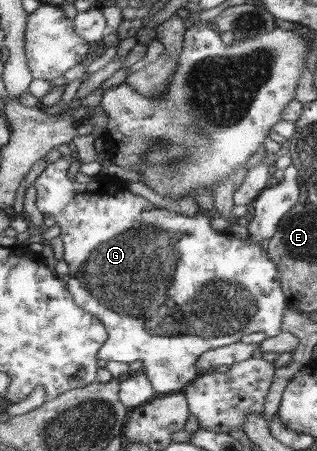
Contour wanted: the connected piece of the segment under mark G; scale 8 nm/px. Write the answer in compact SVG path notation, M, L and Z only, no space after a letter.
M59 158L52 164L47 163L44 171L37 177L34 182L36 186L36 205L37 209L45 216L53 217L55 223L59 225L61 241L64 245L63 261L69 265L69 277L71 280L67 283L67 290L80 309L86 313L93 314L95 318L103 323L106 330L109 331L109 340L102 347L100 357L106 362L116 361L119 363L131 364L135 361L141 361L144 364L142 373L147 376L151 382L152 388L156 395L163 395L173 392L184 392L187 384L195 380L199 375L197 364L199 357L203 353L210 352L224 346L235 344L249 333L265 333L269 338L276 337L282 332L282 318L285 316L285 307L287 299L281 288L279 271L277 264L271 261L264 246L251 242L247 239L231 239L225 235L225 231L211 231L211 219L203 215L200 209L194 217L185 216L165 208L157 208L141 195L136 195L129 190L127 181L98 173L93 176L91 181L78 183L69 178L67 170L71 160Z

